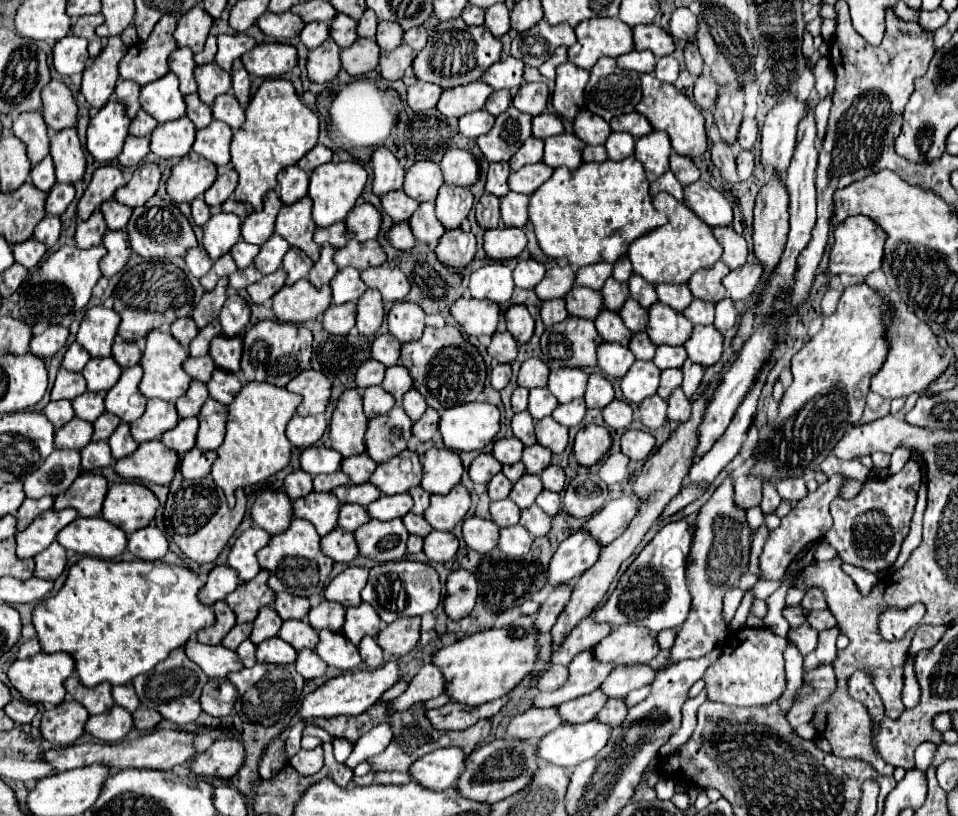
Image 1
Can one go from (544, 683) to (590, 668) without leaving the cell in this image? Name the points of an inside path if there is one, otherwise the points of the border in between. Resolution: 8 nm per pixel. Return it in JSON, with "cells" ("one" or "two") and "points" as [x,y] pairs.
{"cells":"two","points":[[539,692],[553,692],[553,690],[560,689],[560,687],[564,685],[564,683],[568,680],[569,677],[569,671],[567,666]]}

